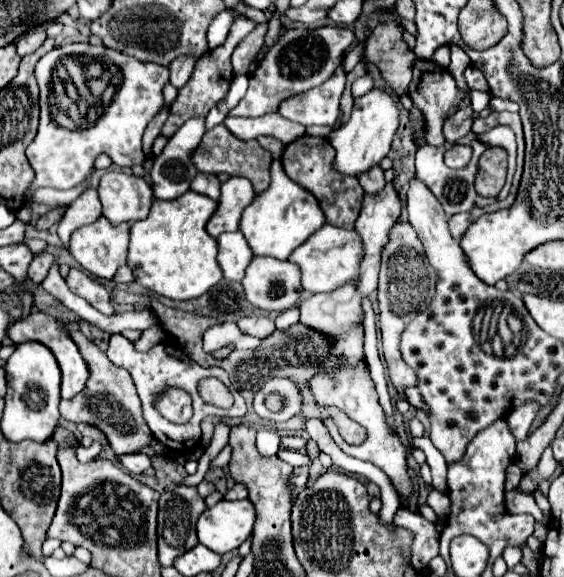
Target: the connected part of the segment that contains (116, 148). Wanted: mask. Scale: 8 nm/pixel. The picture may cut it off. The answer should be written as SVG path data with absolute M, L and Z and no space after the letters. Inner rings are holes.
M87 44L87 48L89 48L89 56L105 56L105 60L119 62L119 70L125 72L125 80L123 80L123 84L119 84L119 94L115 94L111 98L111 102L105 106L105 116L101 116L101 120L97 120L97 124L93 124L89 128L67 130L52 120L51 105L47 100L51 91L50 83L55 62L58 60L53 60L51 68L47 68L45 64L41 64L41 66L36 64L34 71L40 91L39 101L43 108L40 110L39 132L37 132L35 140L27 146L27 158L29 158L31 168L35 170L35 180L31 182L31 190L43 188L43 186L67 190L67 188L77 186L93 170L93 162L99 154L107 154L117 166L143 164L143 160L145 160L143 150L141 150L143 130L157 116L157 112L165 108L163 88L169 84L169 68L161 66L161 64L153 64L153 62L141 62L133 56L127 56L123 52L109 50L103 46Z

